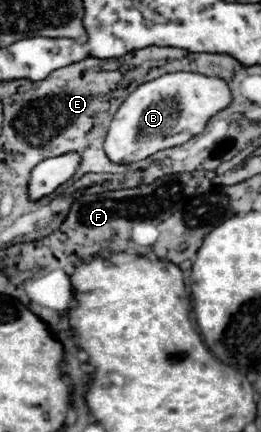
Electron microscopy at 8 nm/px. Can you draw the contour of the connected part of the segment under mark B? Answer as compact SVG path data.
M175 72L141 84L121 104L113 116L105 138L105 152L113 162L129 164L151 154L185 144L189 138L205 130L209 118L231 104L231 90L223 78L203 76L197 72Z

